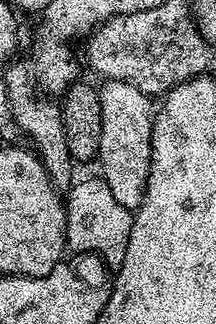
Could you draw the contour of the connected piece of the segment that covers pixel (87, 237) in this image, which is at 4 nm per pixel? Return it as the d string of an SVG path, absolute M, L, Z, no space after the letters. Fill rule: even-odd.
M94 175L86 181L77 179L69 186L65 201L65 240L72 252L74 249L74 254L92 255L106 266L111 265L110 268L120 268L123 255L127 255L127 239L131 235L132 226L133 213L123 207L123 203L115 200L115 195L111 187L107 187L104 177Z

